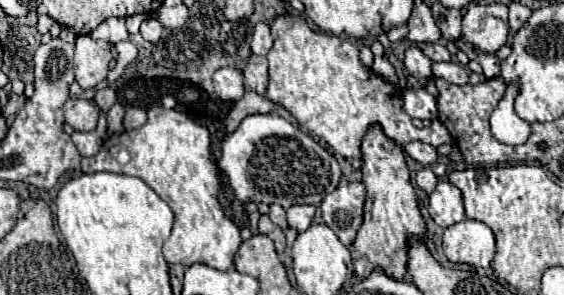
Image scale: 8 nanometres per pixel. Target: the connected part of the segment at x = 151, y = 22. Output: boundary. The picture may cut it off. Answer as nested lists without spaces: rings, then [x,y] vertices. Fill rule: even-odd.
[[[148,17],[148,19],[140,25],[142,37],[144,37],[146,41],[150,41],[150,43],[158,43],[158,39],[162,37],[162,31],[164,31],[164,27],[162,27],[160,21],[154,19],[154,17]]]

